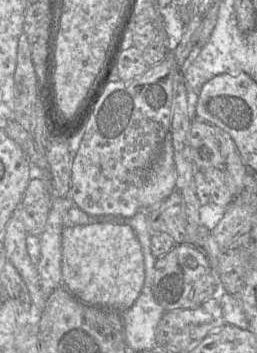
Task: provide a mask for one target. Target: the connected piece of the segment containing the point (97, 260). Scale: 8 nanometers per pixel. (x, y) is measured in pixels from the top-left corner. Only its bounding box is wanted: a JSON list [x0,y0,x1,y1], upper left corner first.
[61,224,145,312]

